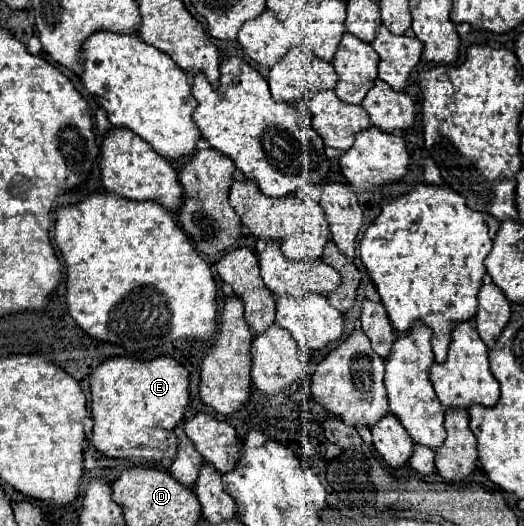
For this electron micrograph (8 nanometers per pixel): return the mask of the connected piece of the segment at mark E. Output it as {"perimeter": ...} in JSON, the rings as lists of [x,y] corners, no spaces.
{"perimeter":[[[162,355],[162,357],[156,357],[152,361],[142,361],[142,359],[136,359],[136,357],[106,357],[104,361],[100,361],[100,365],[92,371],[90,375],[90,389],[92,389],[92,419],[94,419],[94,435],[92,435],[92,443],[94,447],[104,453],[106,457],[118,457],[118,459],[136,459],[140,463],[160,463],[162,459],[174,459],[174,453],[176,453],[176,447],[178,447],[178,441],[176,441],[176,435],[172,433],[174,431],[174,423],[182,421],[184,419],[184,411],[190,403],[190,397],[188,397],[188,369],[182,367],[176,359],[168,357],[168,355]]]}

